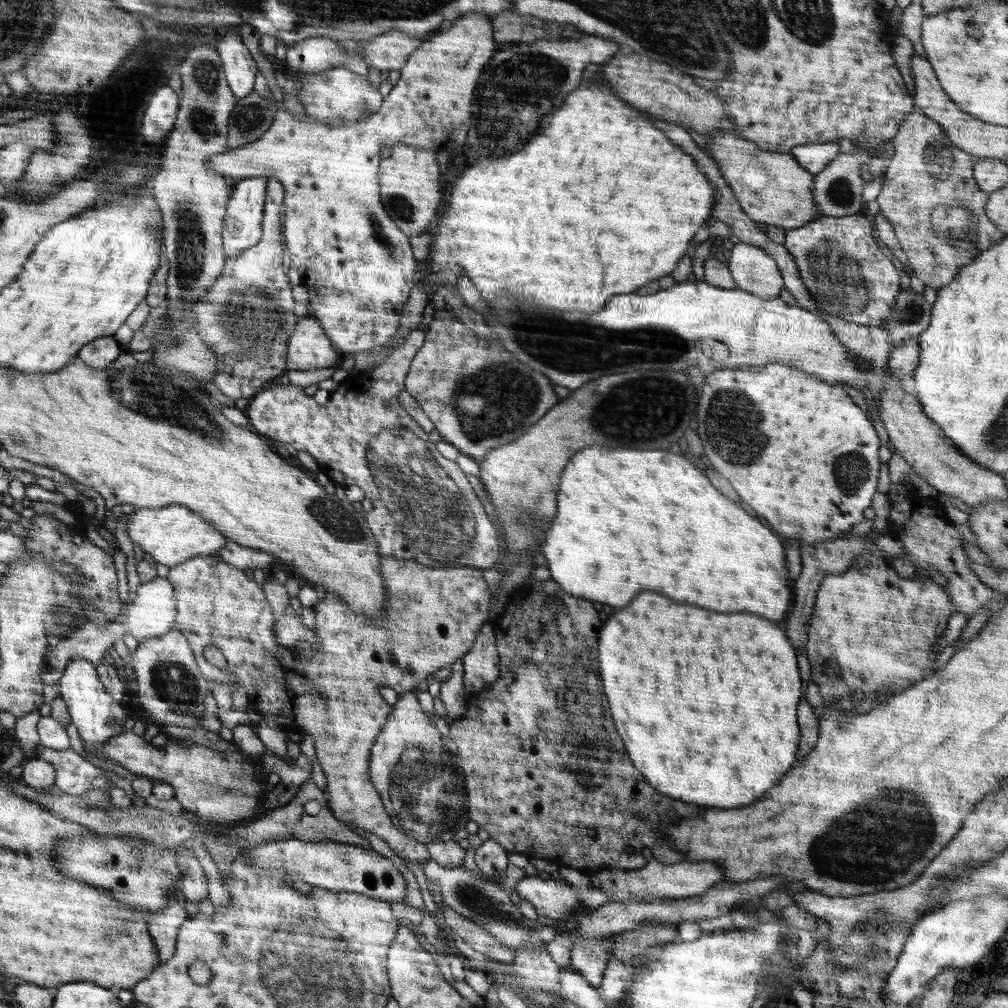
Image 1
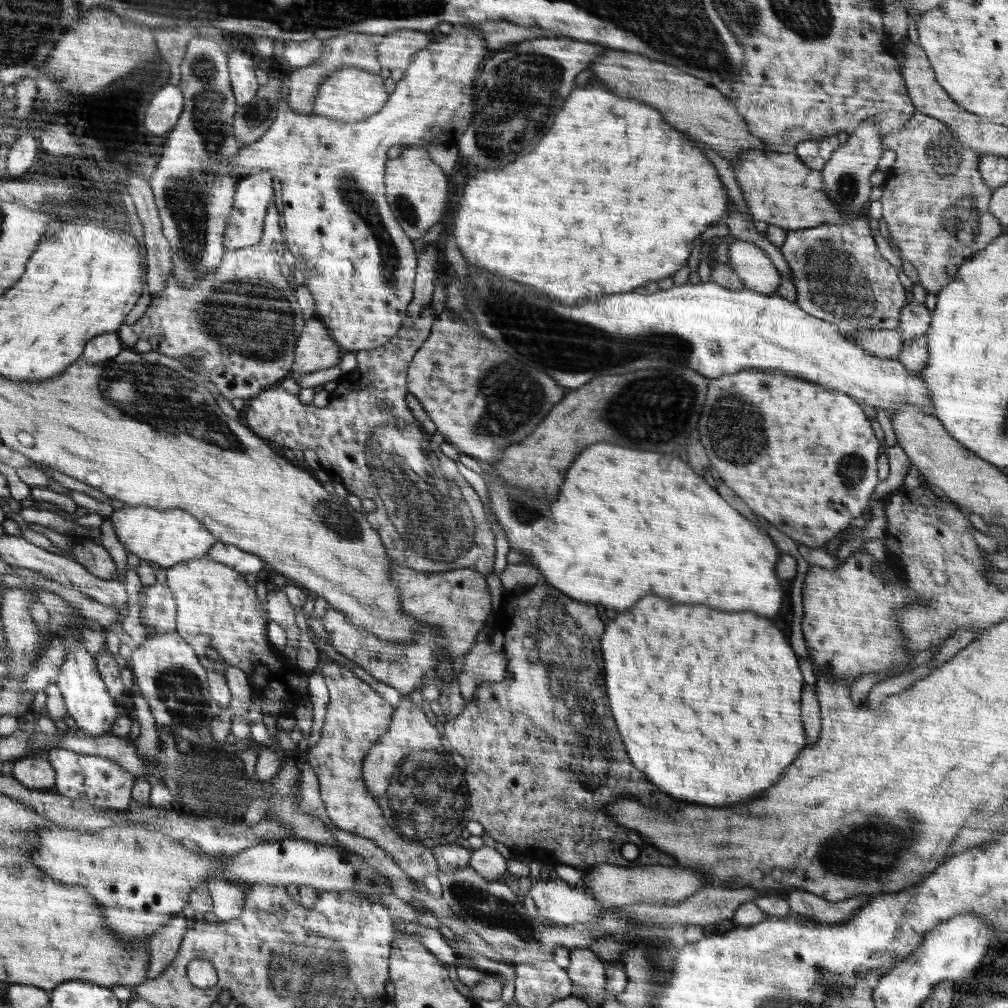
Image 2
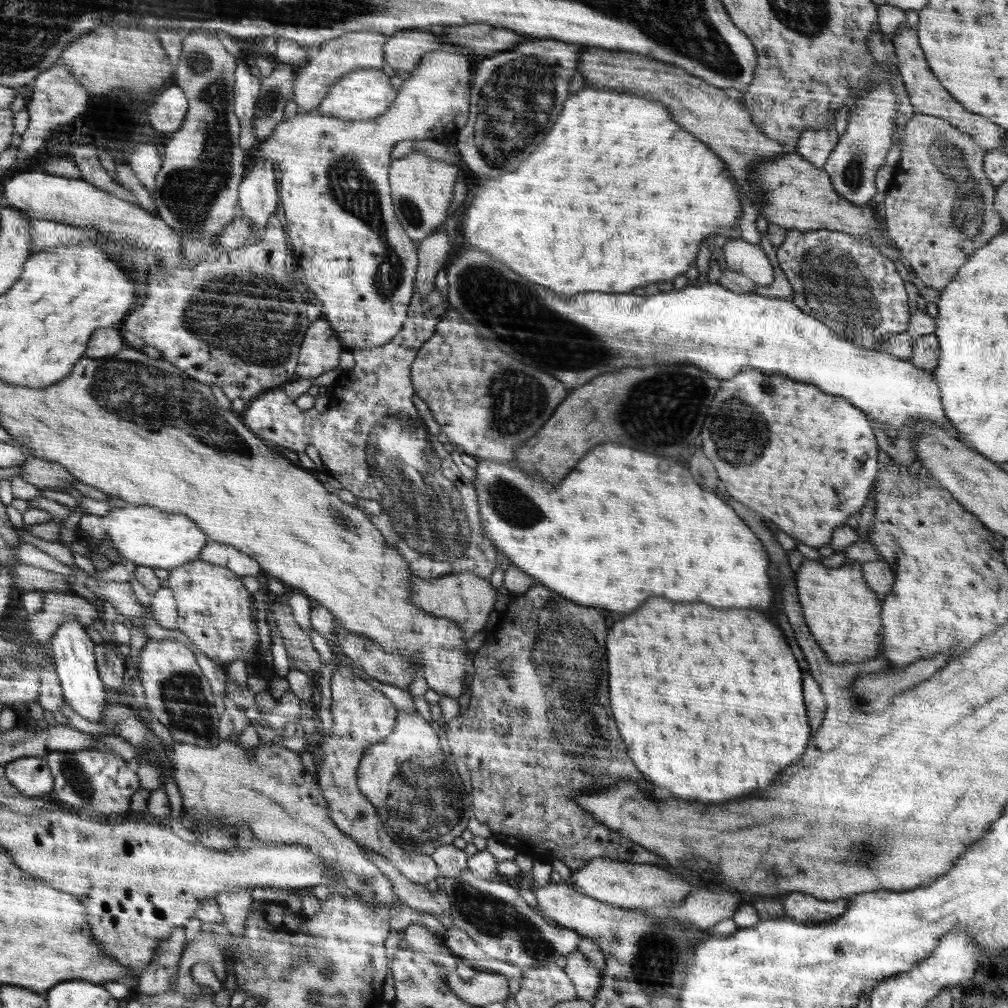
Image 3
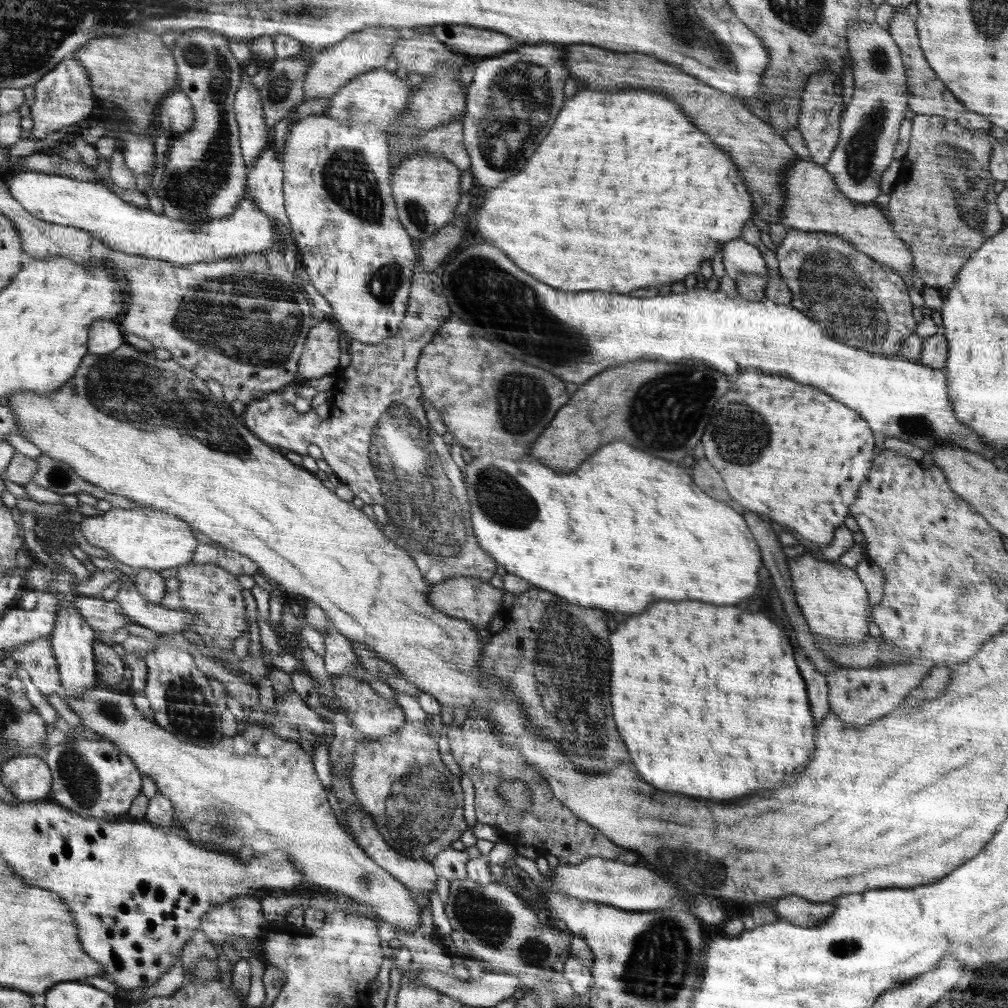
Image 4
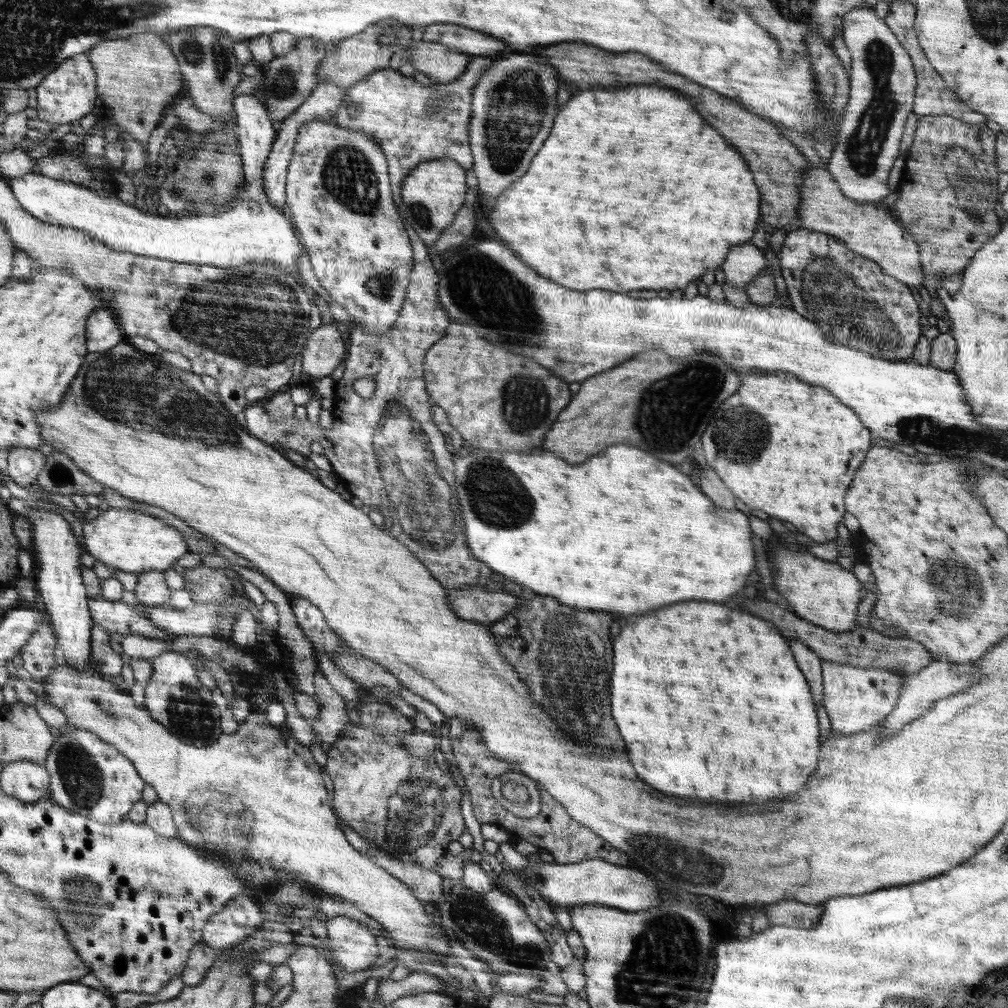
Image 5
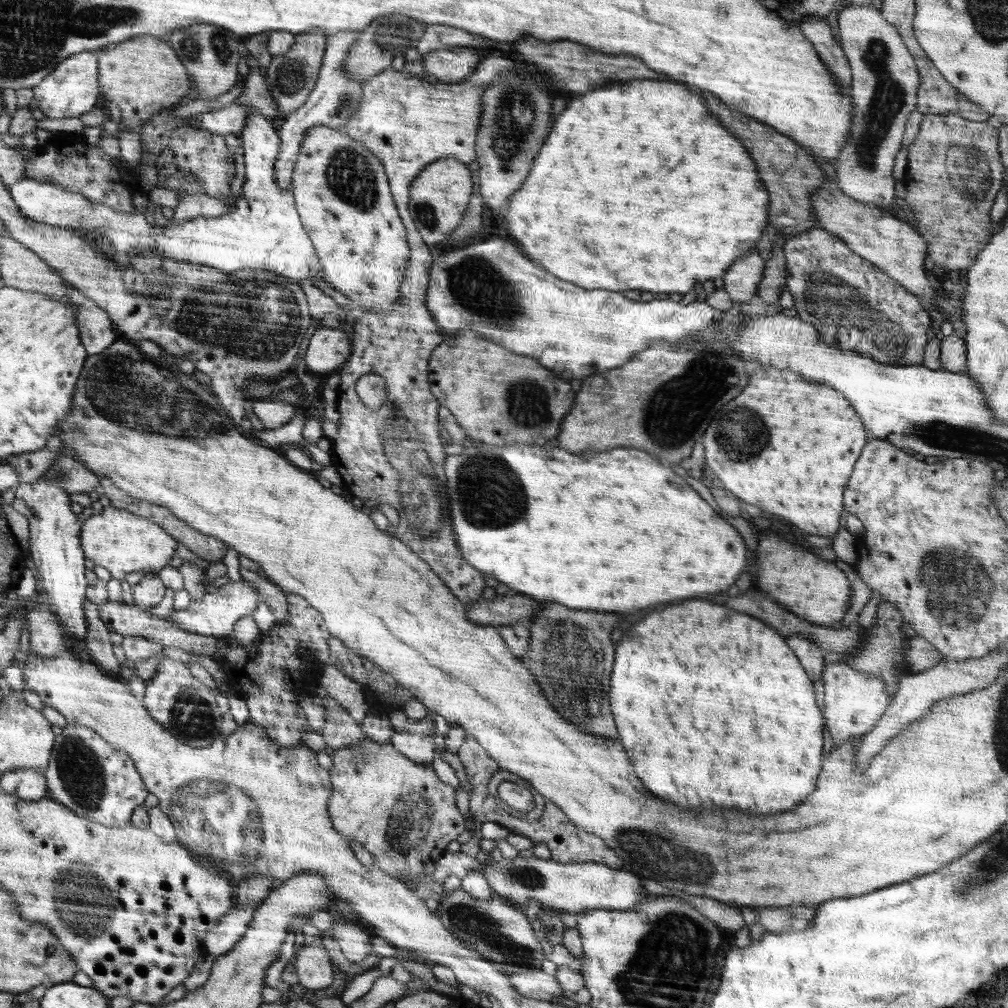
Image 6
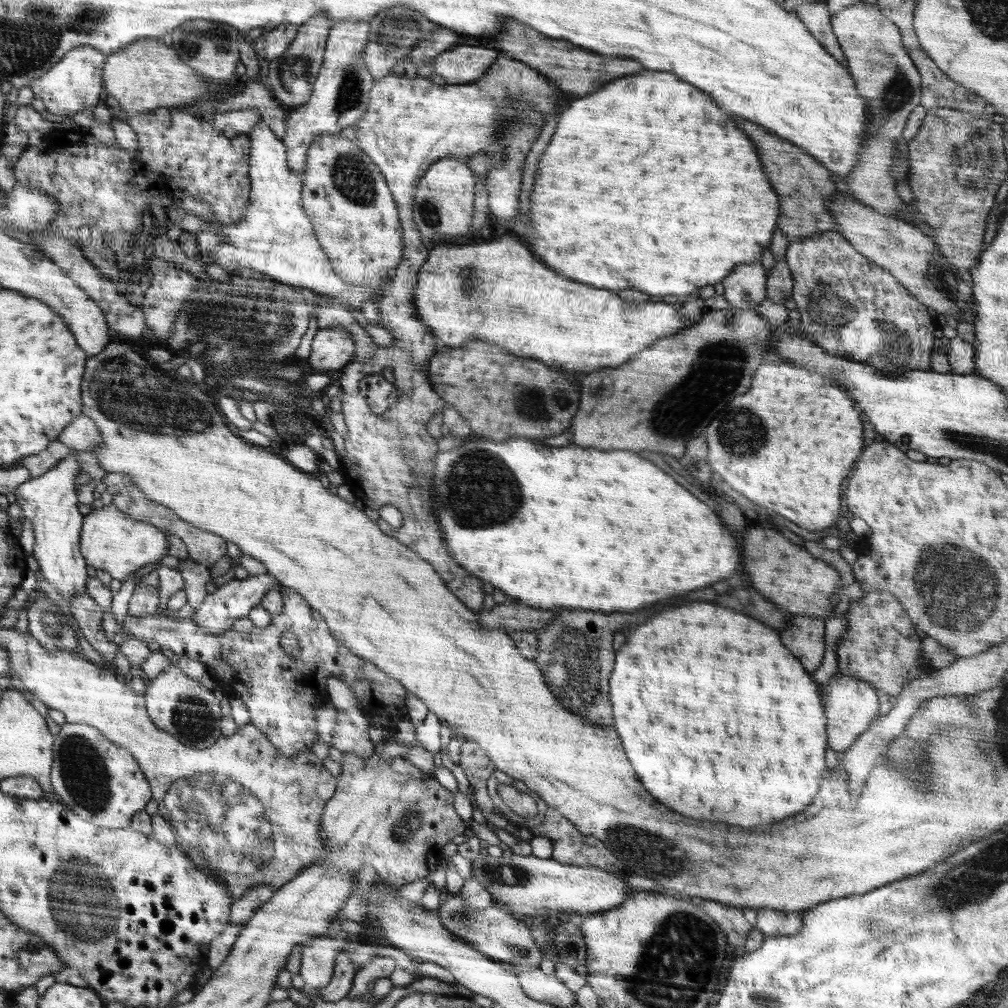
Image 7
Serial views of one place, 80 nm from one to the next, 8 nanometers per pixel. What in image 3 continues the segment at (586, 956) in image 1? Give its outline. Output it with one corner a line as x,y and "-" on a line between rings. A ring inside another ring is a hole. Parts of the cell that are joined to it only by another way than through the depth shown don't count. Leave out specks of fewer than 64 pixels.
577,951
567,956
567,964
563,970
570,977
577,998
588,1000
588,1003
593,1005
602,984
602,971
594,969
588,963
588,957

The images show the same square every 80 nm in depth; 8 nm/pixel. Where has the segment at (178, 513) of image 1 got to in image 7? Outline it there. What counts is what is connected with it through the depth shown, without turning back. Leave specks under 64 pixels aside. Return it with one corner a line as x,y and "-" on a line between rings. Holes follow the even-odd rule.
113,505
104,506
100,510
93,509
86,516
80,542
86,564
90,564
95,570
105,570
112,579
122,584
141,566
154,562
160,565
161,559
168,555
168,546
166,532
162,532
153,524
135,520

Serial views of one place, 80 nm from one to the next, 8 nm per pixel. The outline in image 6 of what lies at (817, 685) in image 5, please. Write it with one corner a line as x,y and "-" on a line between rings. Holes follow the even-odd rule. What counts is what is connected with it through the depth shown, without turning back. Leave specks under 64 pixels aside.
797,634
786,636
786,644
794,650
794,654
800,660
800,664
804,666
808,678
818,680
825,667
821,648
816,643
813,643
813,640

